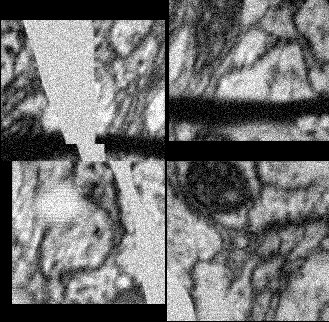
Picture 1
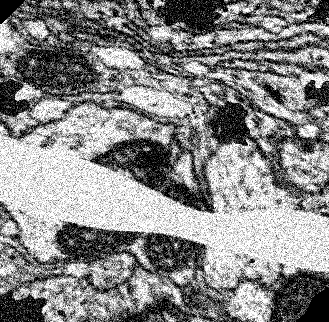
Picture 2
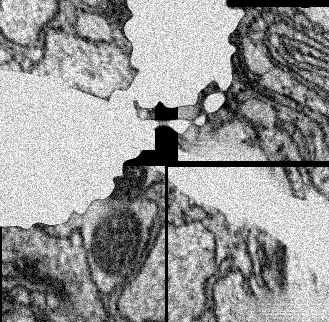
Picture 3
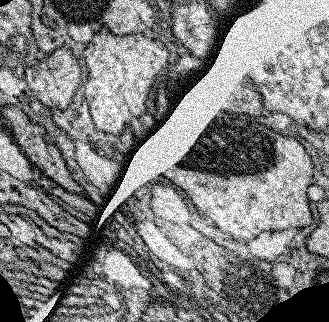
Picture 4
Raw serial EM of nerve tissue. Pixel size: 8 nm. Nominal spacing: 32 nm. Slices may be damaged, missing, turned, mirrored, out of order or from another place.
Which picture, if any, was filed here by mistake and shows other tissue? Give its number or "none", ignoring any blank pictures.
none

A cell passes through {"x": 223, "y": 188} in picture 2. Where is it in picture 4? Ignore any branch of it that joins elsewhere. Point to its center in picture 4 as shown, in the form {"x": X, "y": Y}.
{"x": 121, "y": 65}

